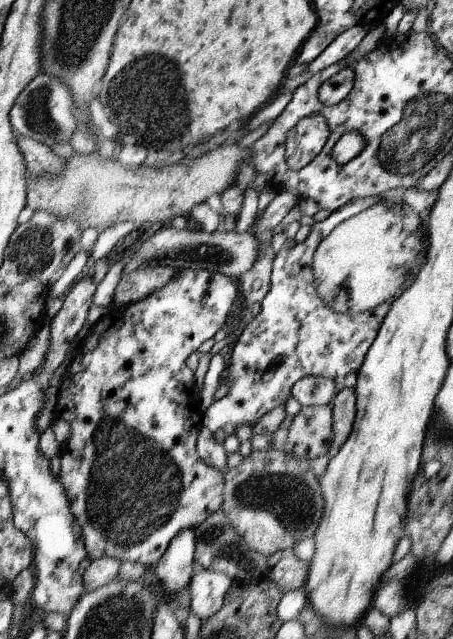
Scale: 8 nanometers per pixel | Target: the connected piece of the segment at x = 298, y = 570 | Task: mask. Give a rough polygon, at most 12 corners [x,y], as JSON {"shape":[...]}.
{"shape":[[287,550],[268,574],[280,590],[305,586],[309,568]]}

